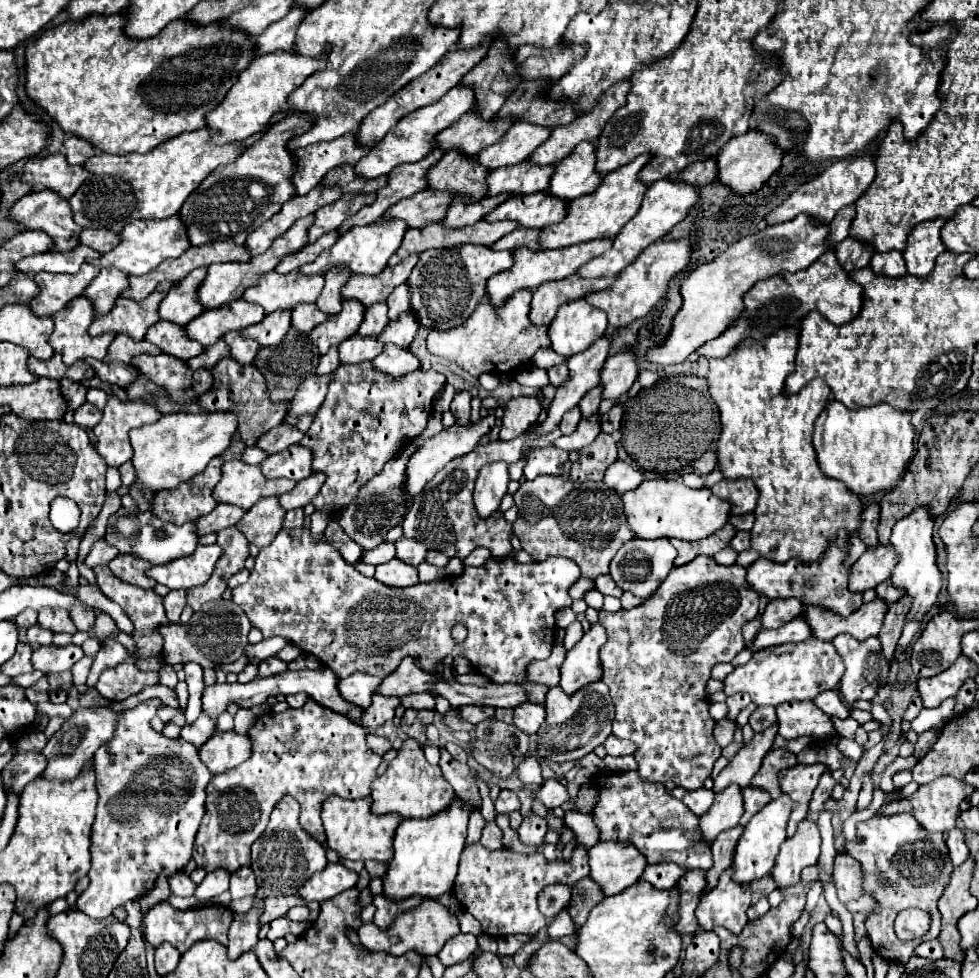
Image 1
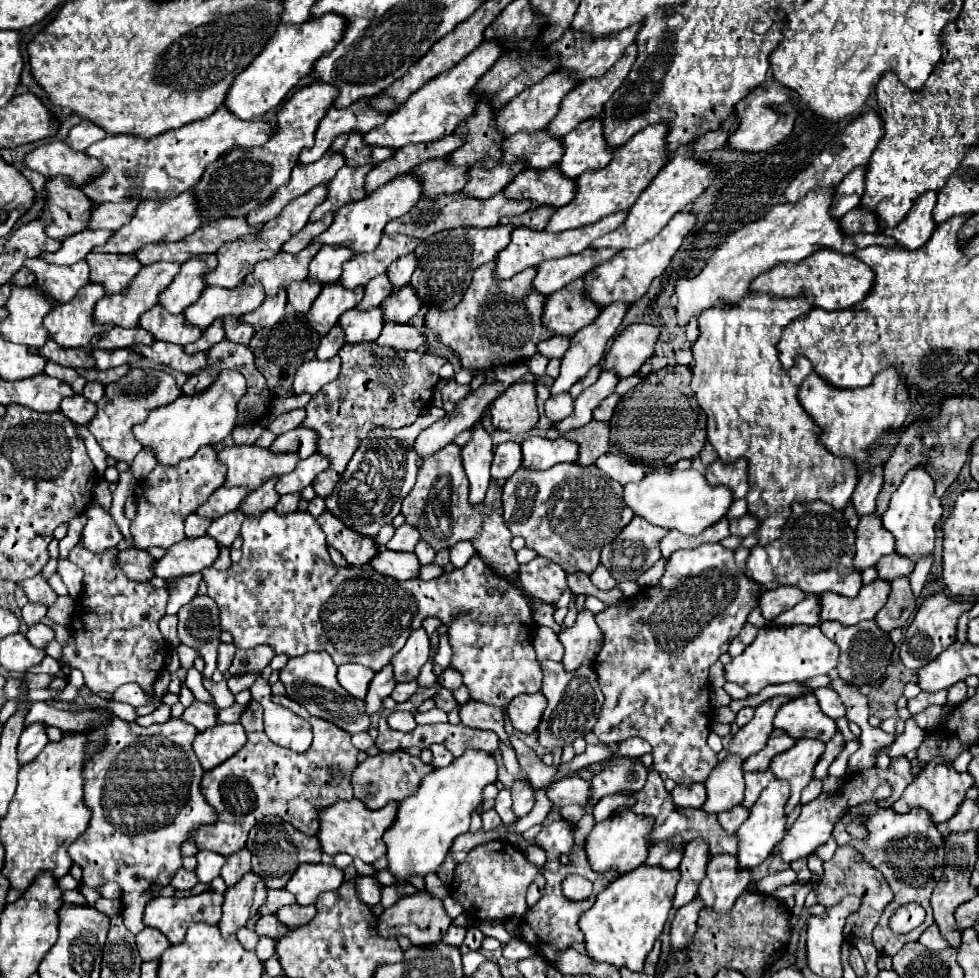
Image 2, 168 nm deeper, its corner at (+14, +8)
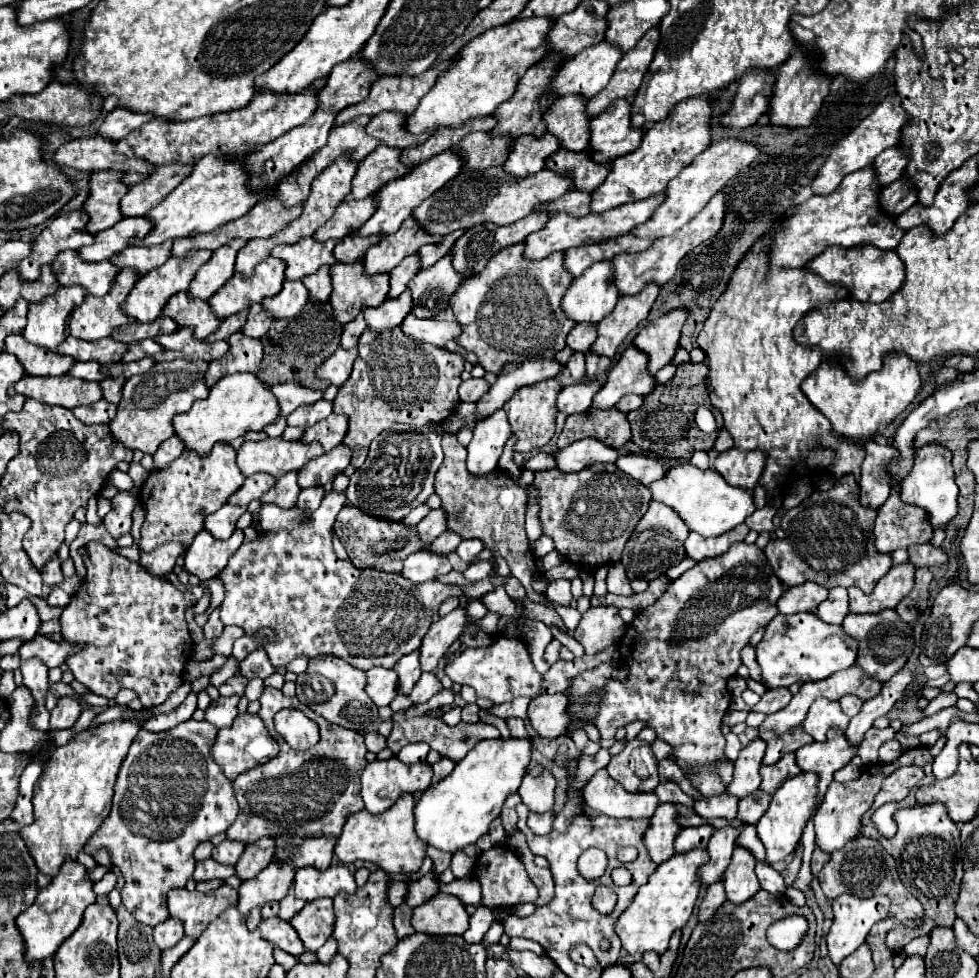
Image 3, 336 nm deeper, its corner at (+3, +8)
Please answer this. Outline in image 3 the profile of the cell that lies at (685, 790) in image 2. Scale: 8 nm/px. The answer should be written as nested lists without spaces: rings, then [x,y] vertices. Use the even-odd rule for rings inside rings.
[[[719,794],[719,796],[711,796],[711,798],[697,798],[693,800],[693,810],[711,820],[711,818],[727,818],[733,820],[737,814],[737,798],[735,796],[727,796],[727,794]]]

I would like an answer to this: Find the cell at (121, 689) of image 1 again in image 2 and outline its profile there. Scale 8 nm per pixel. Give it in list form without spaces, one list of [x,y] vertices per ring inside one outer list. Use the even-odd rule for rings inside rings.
[[[76,544],[70,550],[70,560],[84,570],[84,594],[75,606],[69,628],[70,638],[62,646],[62,664],[78,668],[84,674],[84,684],[96,692],[114,692],[126,682],[136,682],[146,694],[164,670],[168,644],[158,630],[160,618],[166,614],[168,590],[154,588],[150,582],[128,580],[116,562],[118,550],[108,548],[100,554]]]

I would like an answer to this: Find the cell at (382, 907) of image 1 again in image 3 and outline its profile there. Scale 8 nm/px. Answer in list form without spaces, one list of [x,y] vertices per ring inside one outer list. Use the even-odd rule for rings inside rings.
[[[425,874],[421,880],[415,880],[415,882],[407,884],[405,904],[415,908],[415,906],[421,906],[423,902],[427,902],[435,894],[437,894],[437,882],[431,874]]]

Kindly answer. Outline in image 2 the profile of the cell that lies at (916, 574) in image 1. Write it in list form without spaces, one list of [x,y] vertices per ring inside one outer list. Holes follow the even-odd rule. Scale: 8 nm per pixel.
[[[922,464],[918,468],[912,468],[904,476],[900,488],[892,494],[888,510],[882,514],[884,528],[888,532],[892,532],[892,536],[896,538],[896,554],[906,556],[912,562],[932,554],[934,538],[936,538],[936,526],[942,520],[942,512],[944,512],[944,506],[942,506],[942,500],[934,492],[932,476],[926,472],[926,468]]]

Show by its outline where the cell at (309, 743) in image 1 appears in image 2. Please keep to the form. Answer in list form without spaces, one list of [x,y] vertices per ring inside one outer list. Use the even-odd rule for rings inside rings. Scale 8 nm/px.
[[[272,696],[272,702],[282,704],[312,722],[314,742],[306,754],[296,754],[272,744],[262,730],[262,706],[256,700],[250,700],[240,718],[248,736],[246,746],[224,764],[204,774],[202,792],[204,798],[216,806],[216,812],[220,812],[220,824],[198,828],[192,834],[200,850],[212,850],[224,856],[238,852],[244,848],[248,832],[266,816],[278,816],[306,836],[316,836],[320,830],[320,808],[324,810],[338,800],[352,800],[350,774],[358,766],[358,750],[352,746],[350,734],[336,728],[332,722],[310,716],[304,706],[288,696]]]

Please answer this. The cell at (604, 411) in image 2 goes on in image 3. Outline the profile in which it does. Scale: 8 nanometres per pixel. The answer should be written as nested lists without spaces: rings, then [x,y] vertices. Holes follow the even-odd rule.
[[[627,394],[627,396],[623,396],[619,402],[617,402],[617,410],[619,412],[623,412],[623,414],[627,414],[627,412],[631,412],[631,410],[637,410],[639,406],[641,406],[641,402],[643,402],[643,398],[641,396],[635,396],[635,394]]]

